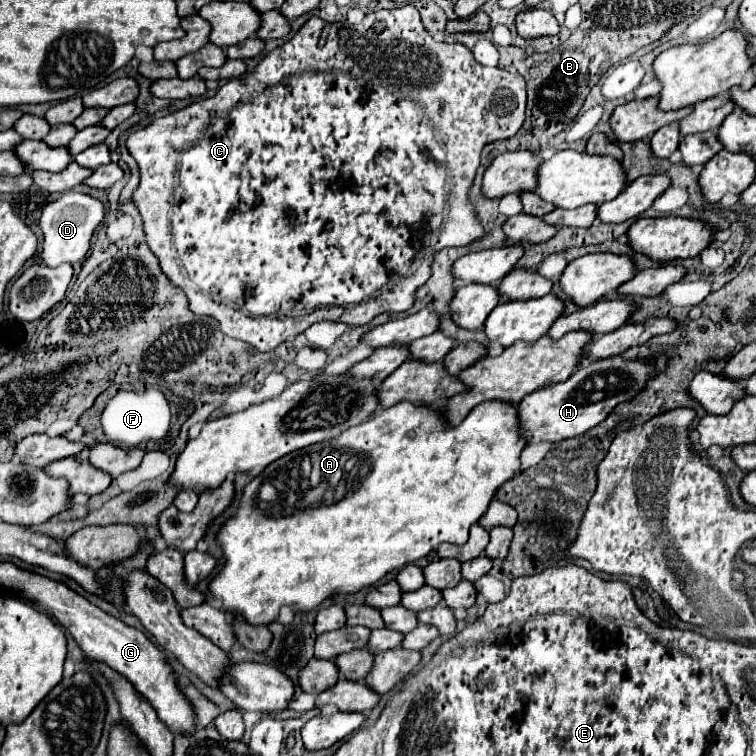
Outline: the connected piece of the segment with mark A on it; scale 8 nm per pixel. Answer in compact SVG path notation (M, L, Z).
M401 401L378 415L380 410L382 407L378 405L374 413L367 419L371 419L371 421L351 427L331 441L315 443L315 445L303 447L299 451L293 451L289 455L283 455L281 459L267 465L251 483L245 485L237 513L231 515L215 533L215 543L223 551L223 567L209 583L209 593L221 601L221 611L229 613L231 621L235 617L243 617L253 627L269 625L279 619L279 609L283 605L291 607L295 613L307 613L307 611L319 607L325 599L329 599L333 595L349 595L349 593L361 591L363 587L375 585L387 573L399 571L405 565L417 561L419 557L425 557L427 553L437 549L437 545L443 541L463 545L469 537L469 527L485 513L491 497L495 495L495 489L521 471L519 453L525 447L525 441L517 433L517 407L513 407L509 403L483 401L463 419L463 423L459 427L449 427L441 419L439 411L435 411L435 409L417 409L417 405L413 407L407 401Z

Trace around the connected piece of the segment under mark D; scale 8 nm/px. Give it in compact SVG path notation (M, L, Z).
M67 191L57 201L45 205L41 221L39 221L43 237L45 237L43 253L41 253L43 263L49 267L57 267L61 263L77 263L77 261L85 259L85 255L91 247L93 231L103 223L105 215L107 215L105 205L87 193Z

